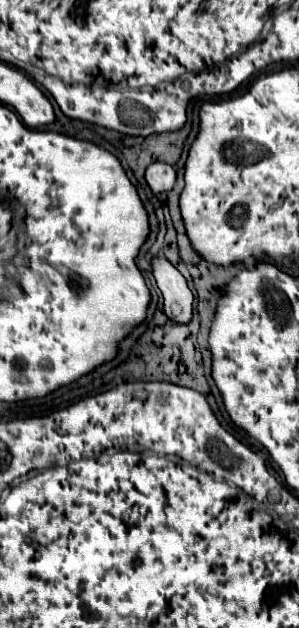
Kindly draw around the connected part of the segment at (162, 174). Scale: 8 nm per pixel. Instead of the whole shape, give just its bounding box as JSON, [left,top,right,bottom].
[145,163,175,193]

